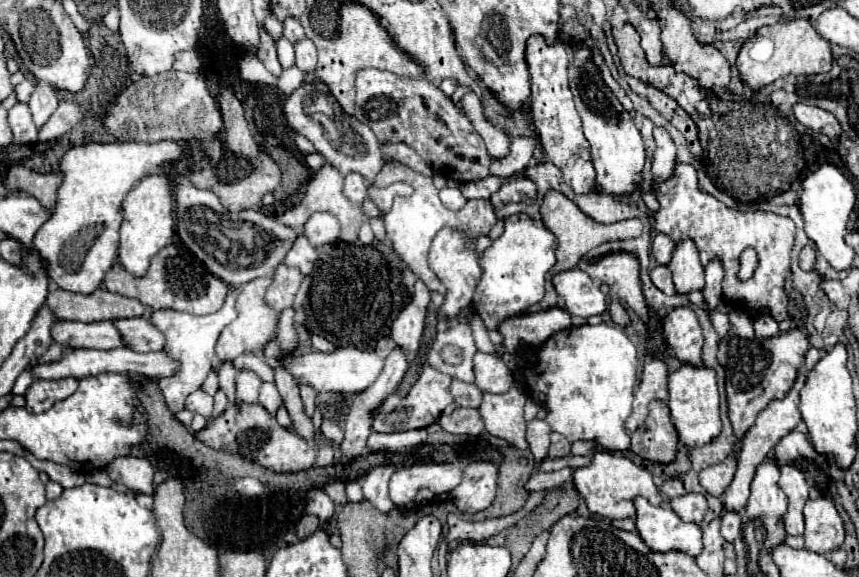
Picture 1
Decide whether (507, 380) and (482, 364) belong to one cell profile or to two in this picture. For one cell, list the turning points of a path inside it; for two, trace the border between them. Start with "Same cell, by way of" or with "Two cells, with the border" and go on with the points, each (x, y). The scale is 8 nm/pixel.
Same cell, by way of (494, 378)

